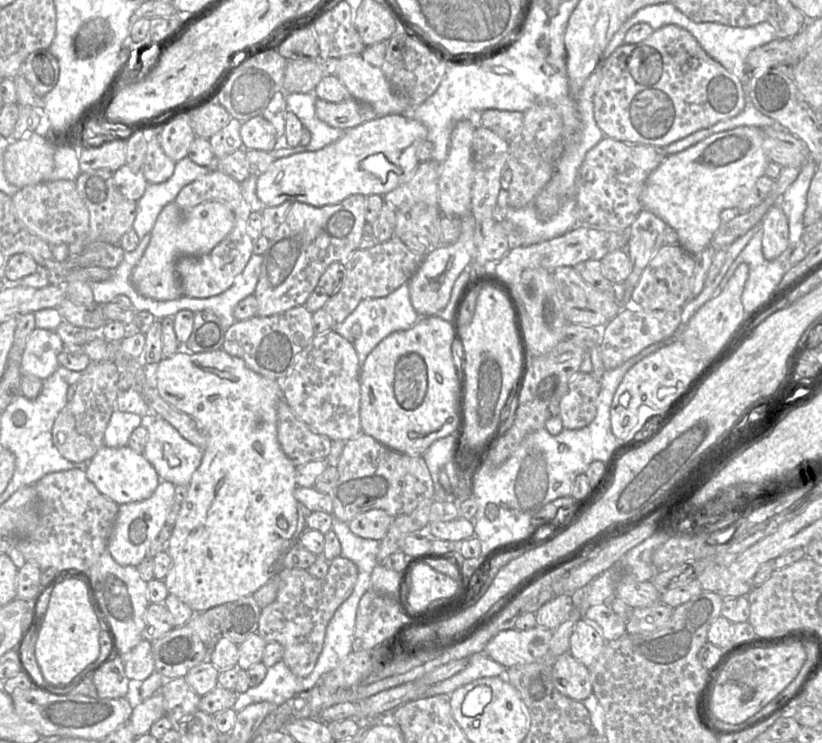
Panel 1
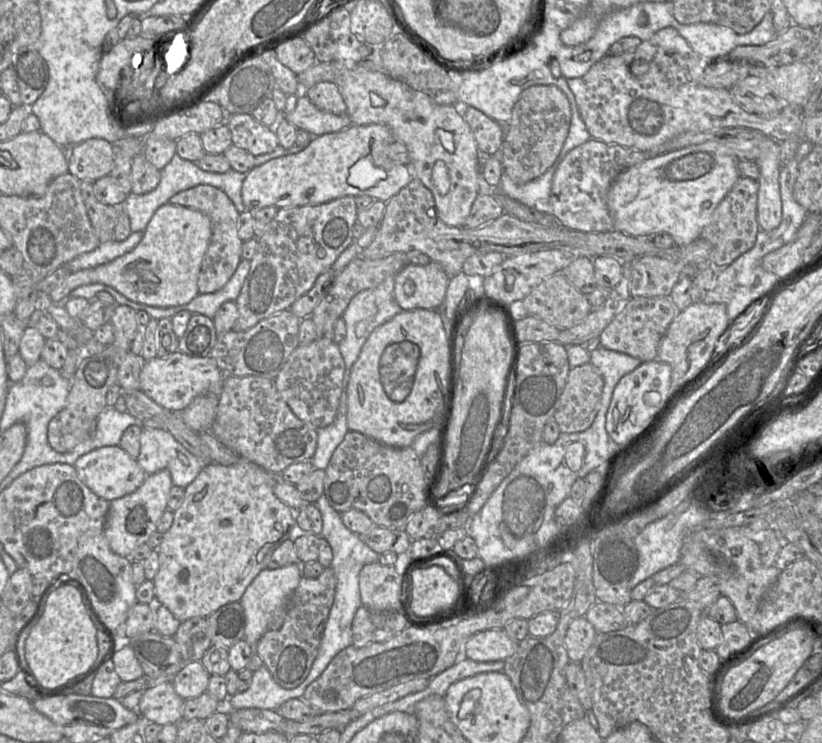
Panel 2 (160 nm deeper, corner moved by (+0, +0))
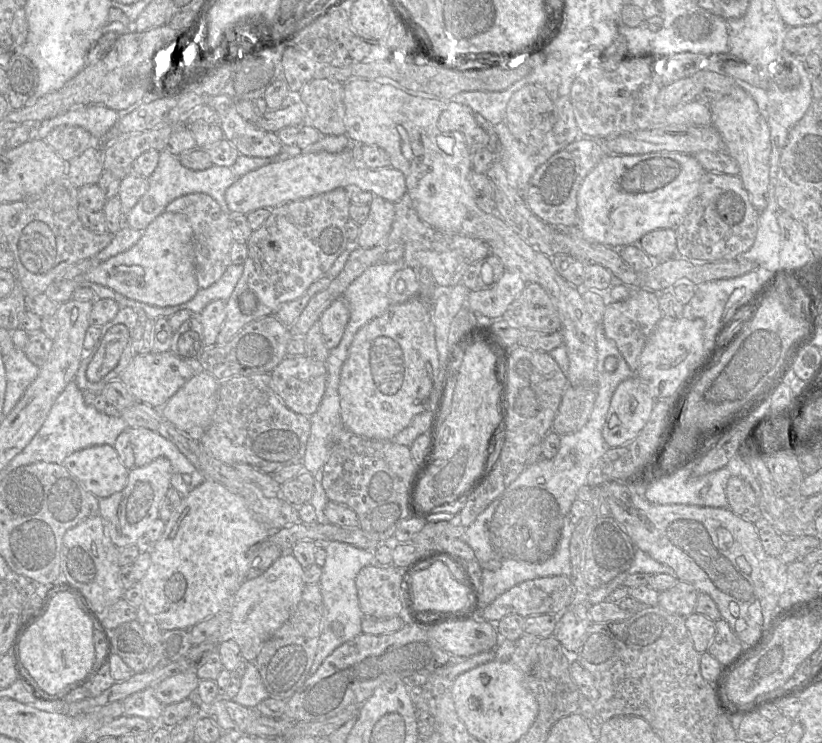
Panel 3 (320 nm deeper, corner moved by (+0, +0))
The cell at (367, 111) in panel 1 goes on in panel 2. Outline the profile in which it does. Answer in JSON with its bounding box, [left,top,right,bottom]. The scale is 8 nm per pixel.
[283,92,352,136]

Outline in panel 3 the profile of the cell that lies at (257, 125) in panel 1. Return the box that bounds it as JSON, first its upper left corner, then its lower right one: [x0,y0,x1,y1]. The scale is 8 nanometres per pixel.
[207,93,284,157]

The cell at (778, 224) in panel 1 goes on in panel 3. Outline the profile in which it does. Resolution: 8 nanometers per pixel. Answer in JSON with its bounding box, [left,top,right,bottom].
[710,86,772,212]

